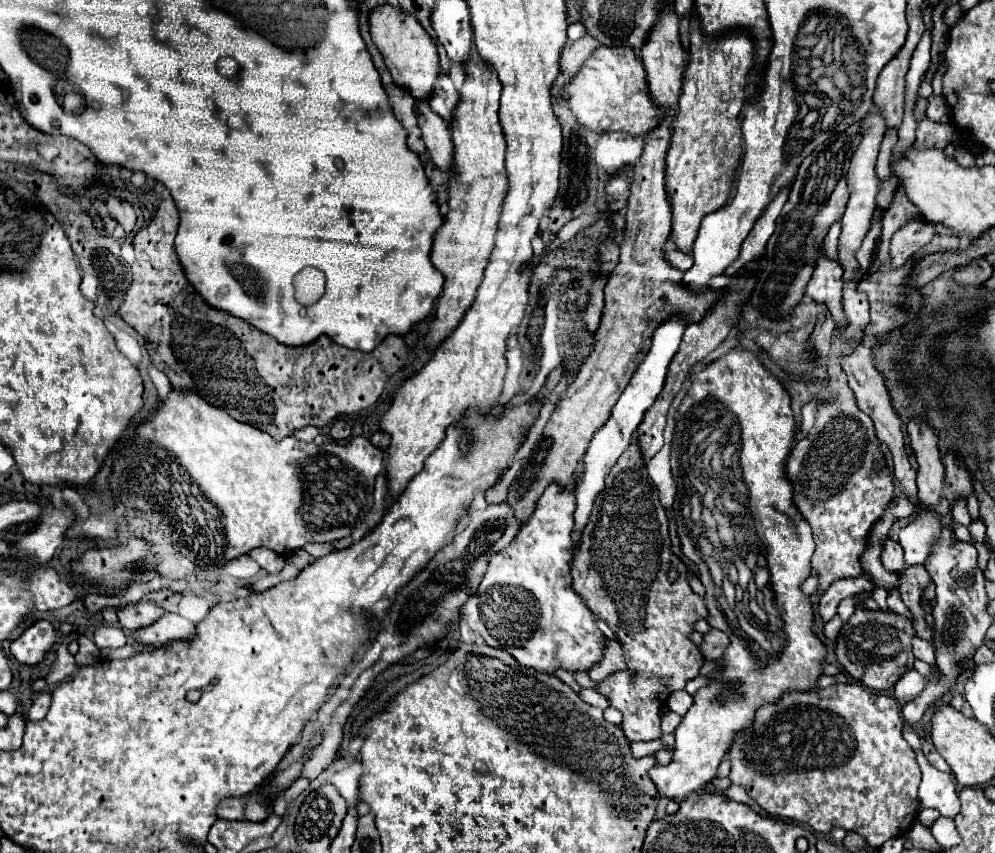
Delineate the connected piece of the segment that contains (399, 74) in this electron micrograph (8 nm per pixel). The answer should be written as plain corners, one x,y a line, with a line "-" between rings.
390,4
378,6
372,10
372,16
370,16
370,34
374,44
384,56
384,62
392,74
392,80
404,90
408,90
416,102
430,102
434,82
440,78
438,48
430,38
430,34
418,24
414,14
398,10

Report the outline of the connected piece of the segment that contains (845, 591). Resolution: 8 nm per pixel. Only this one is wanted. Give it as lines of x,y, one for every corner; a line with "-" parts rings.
862,574
860,578
848,578
848,580
838,580
834,582
820,598
820,604
818,604
818,616
822,622
828,622
836,616
836,608
838,604
848,598
848,596
854,596
858,594
860,590
862,592
870,592
870,582
866,578
866,574

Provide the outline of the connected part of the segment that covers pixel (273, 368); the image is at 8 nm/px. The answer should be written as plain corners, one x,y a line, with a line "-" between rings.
166,198
158,206
152,222
134,236
136,260
132,264
132,284
126,292
124,304
118,310
124,322
130,324
146,340
152,364
170,378
174,388
182,392
198,392
200,398
228,412
232,418
268,432
274,440
282,440
292,436
292,432
298,428
324,428
332,418
340,414
354,414
372,406
382,394
386,380
404,366
406,346
404,338
398,334
386,336
386,340
372,352
358,352
336,346
328,336
320,336
312,344
292,348
276,342
272,336
256,330
242,318
212,308
188,282
174,250
178,222
178,208
172,198

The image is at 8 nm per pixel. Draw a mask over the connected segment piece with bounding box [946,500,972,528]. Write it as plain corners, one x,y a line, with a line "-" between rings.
960,500
958,502
958,506
952,506
952,520
946,524
948,528
952,528
954,524
964,524
964,526
968,526
972,520
970,520
970,514
968,514
968,510
966,510
966,502
964,500

